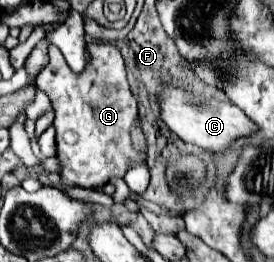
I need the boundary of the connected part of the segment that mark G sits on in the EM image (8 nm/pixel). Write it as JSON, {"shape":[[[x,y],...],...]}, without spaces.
{"shape":[[[89,43],[91,61],[83,73],[73,73],[55,45],[49,46],[48,55],[49,65],[37,75],[35,83],[55,105],[55,157],[61,183],[97,191],[109,179],[123,177],[133,163],[145,163],[145,151],[135,149],[131,139],[137,123],[137,101],[129,91],[121,51],[111,43]]]}

